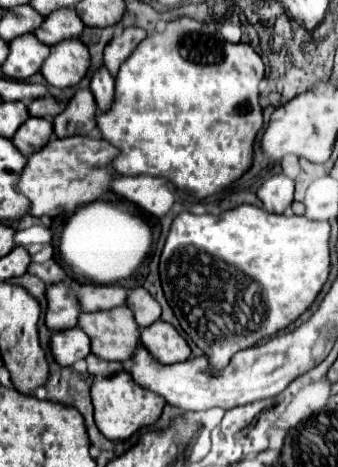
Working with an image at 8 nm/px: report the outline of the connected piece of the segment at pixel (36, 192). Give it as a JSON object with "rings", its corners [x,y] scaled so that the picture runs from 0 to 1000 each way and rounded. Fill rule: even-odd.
{"rings":[[[243,289],[195,298],[154,293],[118,323],[83,336],[77,358],[41,400],[53,413],[89,426],[89,460],[166,465],[178,456],[219,452],[231,439],[296,426],[325,405],[331,366],[320,362],[320,345],[331,345],[343,332],[349,319],[337,319],[308,298],[272,298]]]}

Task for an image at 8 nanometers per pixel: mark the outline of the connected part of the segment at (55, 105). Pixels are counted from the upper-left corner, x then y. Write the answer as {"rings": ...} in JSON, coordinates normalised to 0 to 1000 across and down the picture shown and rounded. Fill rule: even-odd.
{"rings":[[[118,208],[118,212],[101,212],[89,225],[83,225],[83,242],[95,251],[160,251],[183,238],[183,221],[166,216],[160,208]]]}

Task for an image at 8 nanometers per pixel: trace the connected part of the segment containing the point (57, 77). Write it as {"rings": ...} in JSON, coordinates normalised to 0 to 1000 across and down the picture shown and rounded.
{"rings":[[[189,84],[154,96],[148,118],[118,143],[124,165],[160,186],[213,186],[237,178],[266,135],[254,96],[237,84]]]}

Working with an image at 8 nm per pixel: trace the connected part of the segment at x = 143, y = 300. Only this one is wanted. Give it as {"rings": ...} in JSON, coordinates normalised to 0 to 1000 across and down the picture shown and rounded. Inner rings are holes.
{"rings":[[[402,615],[385,623],[379,632],[379,645],[373,653],[385,649],[385,662],[396,666],[396,679],[402,679],[402,692],[426,704],[450,692],[462,692],[479,675],[479,662],[467,653],[467,645],[426,619],[426,615]]]}

